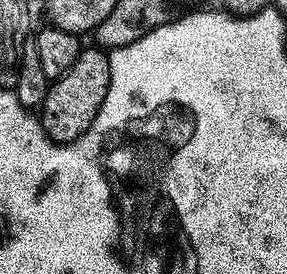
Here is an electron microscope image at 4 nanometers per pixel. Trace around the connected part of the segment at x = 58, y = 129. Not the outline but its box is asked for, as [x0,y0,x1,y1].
[37,48,109,145]

